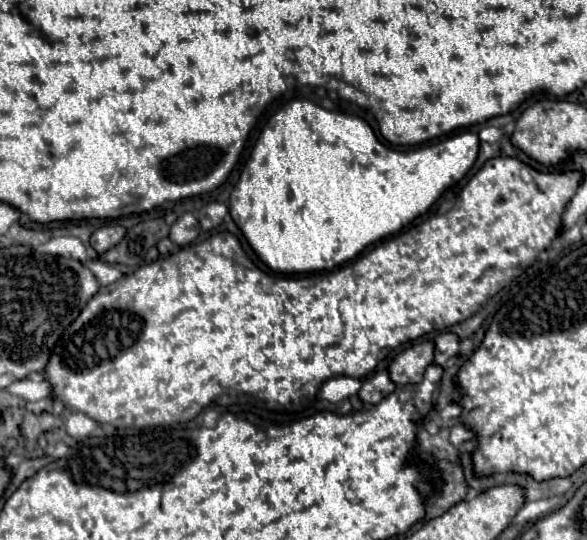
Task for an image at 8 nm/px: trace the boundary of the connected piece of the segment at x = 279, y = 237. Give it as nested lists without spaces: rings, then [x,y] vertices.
[[[296,99],[296,101],[290,101],[285,104],[264,127],[264,131],[260,133],[254,149],[252,149],[252,155],[240,175],[240,181],[238,185],[234,187],[232,195],[230,195],[230,215],[234,219],[234,223],[242,229],[244,237],[248,239],[248,243],[252,245],[252,249],[256,251],[256,255],[274,271],[278,271],[281,274],[304,274],[312,273],[312,271],[330,271],[346,261],[352,261],[358,253],[362,253],[370,243],[376,243],[388,235],[394,235],[398,231],[402,231],[406,225],[410,225],[416,217],[424,215],[434,203],[436,199],[452,185],[456,185],[468,171],[470,167],[474,165],[476,157],[478,157],[478,147],[480,147],[480,139],[476,133],[460,133],[460,135],[454,135],[454,137],[448,137],[446,141],[442,143],[436,143],[436,145],[428,145],[428,147],[420,147],[420,149],[414,149],[410,153],[398,153],[398,151],[392,151],[388,147],[384,147],[372,127],[360,119],[360,117],[354,117],[354,115],[344,115],[344,113],[334,113],[334,111],[326,111],[322,107],[318,107],[316,103],[312,101],[306,101],[306,99]]]

